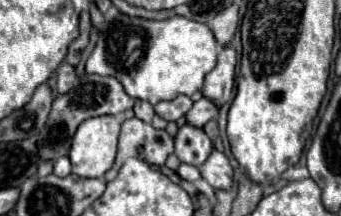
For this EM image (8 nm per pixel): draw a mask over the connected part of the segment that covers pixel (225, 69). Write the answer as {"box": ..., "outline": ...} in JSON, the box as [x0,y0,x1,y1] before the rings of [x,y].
{"box":[203,45,237,105],"outline":[[[231,45],[219,47],[217,67],[211,73],[207,73],[203,83],[203,95],[211,99],[215,105],[223,105],[233,99],[235,65],[237,65],[235,49]]]}

